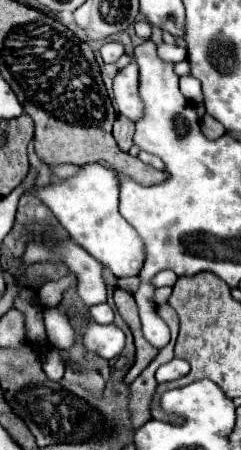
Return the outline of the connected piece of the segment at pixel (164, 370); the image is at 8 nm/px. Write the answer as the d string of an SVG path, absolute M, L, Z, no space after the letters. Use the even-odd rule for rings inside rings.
M174 358L172 362L160 366L156 370L156 382L168 382L168 380L176 380L176 378L182 378L190 372L190 364L184 362L184 360L178 360Z

